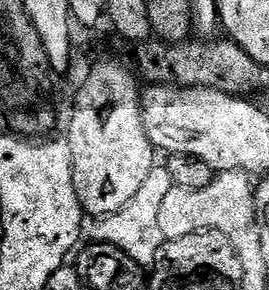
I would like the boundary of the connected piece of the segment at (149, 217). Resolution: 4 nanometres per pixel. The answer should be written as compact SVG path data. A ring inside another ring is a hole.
M154 166L151 174L143 181L143 186L127 206L123 206L118 212L112 212L110 216L100 217L93 228L92 239L98 244L110 244L119 250L123 250L141 268L152 269L154 260L157 259L161 245L166 238L163 230L159 230L159 206L163 206L163 198L171 194L174 188L171 174L165 166Z

